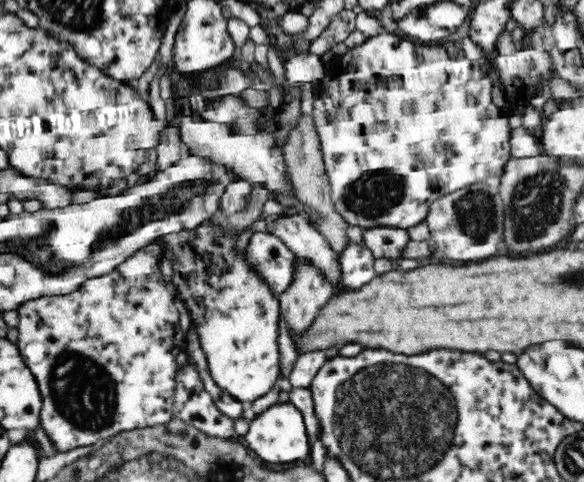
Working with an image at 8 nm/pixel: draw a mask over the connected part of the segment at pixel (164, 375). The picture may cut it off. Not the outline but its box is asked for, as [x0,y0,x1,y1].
[16,242,185,450]

